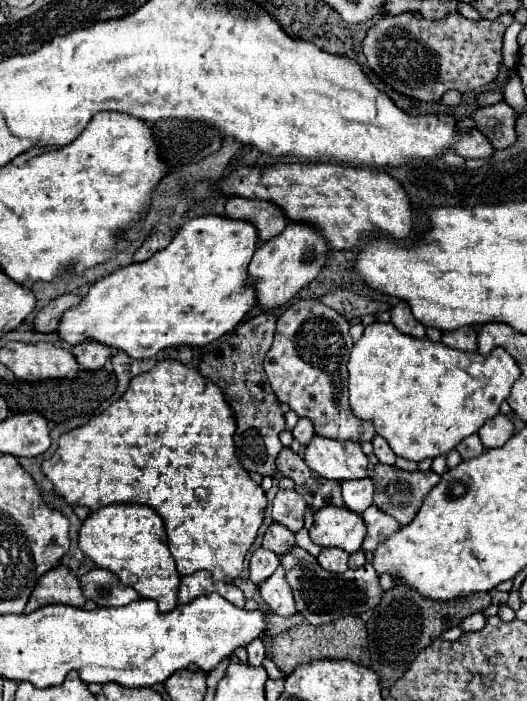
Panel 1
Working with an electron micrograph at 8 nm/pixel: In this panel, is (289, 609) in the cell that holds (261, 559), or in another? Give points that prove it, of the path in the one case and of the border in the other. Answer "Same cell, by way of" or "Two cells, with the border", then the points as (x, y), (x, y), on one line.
Two cells, with the border (258, 586), (263, 581), (266, 581), (269, 577), (271, 577), (271, 575), (273, 575), (273, 573), (275, 573), (275, 571), (280, 566)

